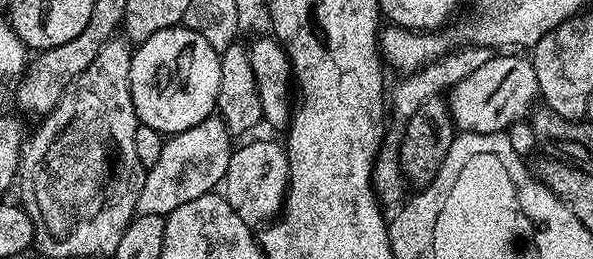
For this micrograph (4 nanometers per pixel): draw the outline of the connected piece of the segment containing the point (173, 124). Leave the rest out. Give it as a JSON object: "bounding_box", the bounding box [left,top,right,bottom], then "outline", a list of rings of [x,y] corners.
{"bounding_box":[130,26,221,134],"outline":[[[175,26],[160,30],[158,33],[152,34],[151,37],[147,38],[146,41],[139,43],[137,47],[133,49],[130,58],[130,93],[132,94],[132,102],[134,103],[134,113],[137,114],[141,123],[147,124],[152,130],[163,134],[173,134],[176,132],[182,132],[188,130],[190,127],[196,127],[197,124],[212,116],[215,111],[217,94],[220,90],[220,72],[221,62],[219,60],[220,52],[217,48],[214,49],[215,45],[211,40],[206,38],[204,35],[198,33],[196,30],[185,28],[183,26]]]}

